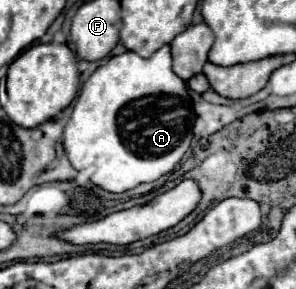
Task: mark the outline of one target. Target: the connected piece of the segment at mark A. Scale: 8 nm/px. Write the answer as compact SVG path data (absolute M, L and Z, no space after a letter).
M168 46L160 48L150 58L142 58L136 52L124 52L120 56L112 56L84 82L74 102L72 116L64 128L64 150L76 170L88 172L90 182L106 192L126 192L138 184L154 182L162 174L174 170L190 148L192 118L192 100L186 82L172 72Z

